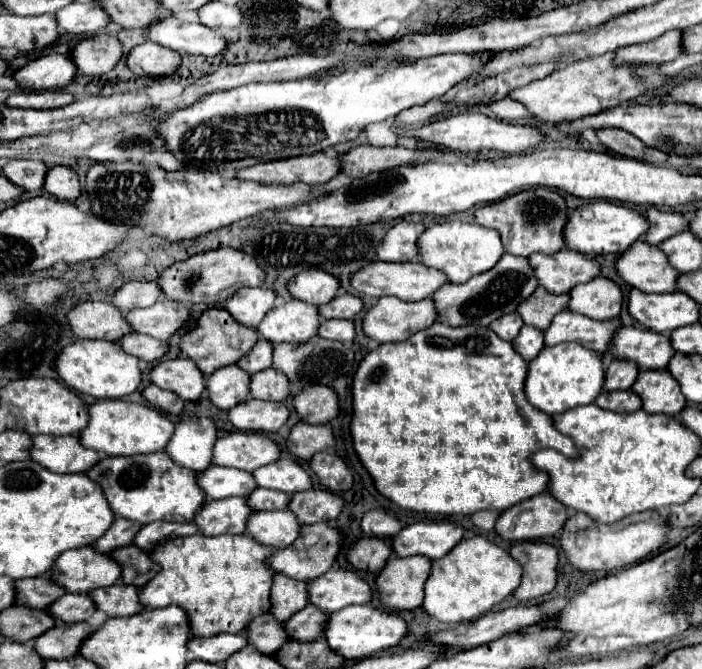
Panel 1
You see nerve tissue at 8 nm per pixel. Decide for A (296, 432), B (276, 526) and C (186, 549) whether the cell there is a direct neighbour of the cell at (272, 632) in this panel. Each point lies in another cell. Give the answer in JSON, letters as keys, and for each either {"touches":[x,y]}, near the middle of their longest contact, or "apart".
{"A":"apart","B":"apart","C":{"touches":[252,619]}}

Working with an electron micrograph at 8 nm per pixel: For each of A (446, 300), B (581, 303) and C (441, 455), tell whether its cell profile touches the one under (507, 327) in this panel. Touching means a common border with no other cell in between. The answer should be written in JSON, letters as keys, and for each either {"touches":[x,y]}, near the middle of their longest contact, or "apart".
{"A":{"touches":[501,315]},"B":"apart","C":{"touches":[497,335]}}

